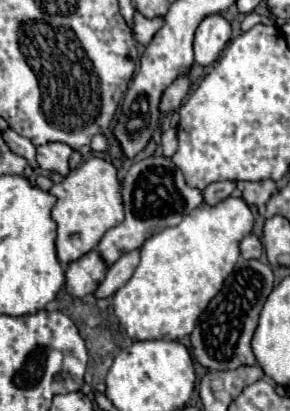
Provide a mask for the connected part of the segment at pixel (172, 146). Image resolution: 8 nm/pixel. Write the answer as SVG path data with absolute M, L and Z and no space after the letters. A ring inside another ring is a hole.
M168 129L162 133L162 149L164 157L172 157L178 149L178 139L176 139L176 129Z

